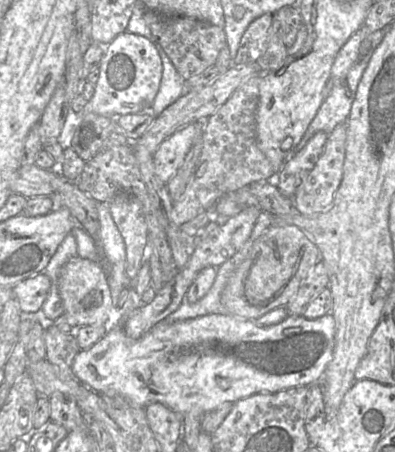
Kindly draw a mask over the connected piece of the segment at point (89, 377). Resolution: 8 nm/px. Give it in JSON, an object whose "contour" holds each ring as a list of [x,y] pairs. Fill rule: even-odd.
{"contour":[[[216,313],[183,322],[172,323],[163,321],[137,339],[128,337],[122,326],[120,326],[119,328],[108,329],[107,334],[90,349],[79,351],[74,358],[72,372],[74,377],[81,383],[105,397],[121,397],[131,405],[142,408],[145,408],[151,403],[159,402],[179,415],[185,415],[187,413],[205,415],[226,402],[236,403],[241,399],[255,394],[276,393],[295,387],[309,387],[314,383],[320,382],[333,356],[335,332],[336,323],[331,313],[314,320],[306,319],[303,316],[288,315],[282,322],[269,327],[259,327],[251,320],[242,320],[229,313]]]}

